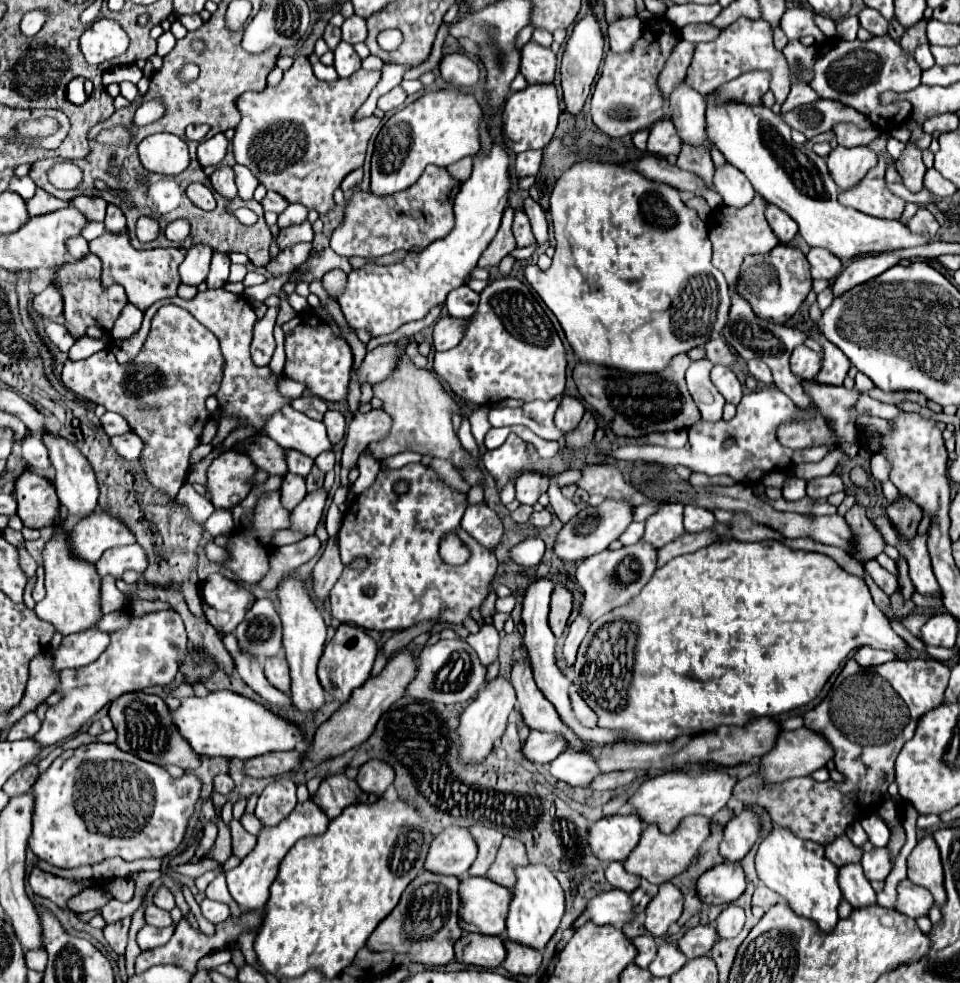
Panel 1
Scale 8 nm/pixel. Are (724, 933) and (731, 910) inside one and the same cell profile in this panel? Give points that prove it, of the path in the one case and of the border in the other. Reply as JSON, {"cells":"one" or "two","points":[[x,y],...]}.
{"cells":"one","points":[[729,922]]}

